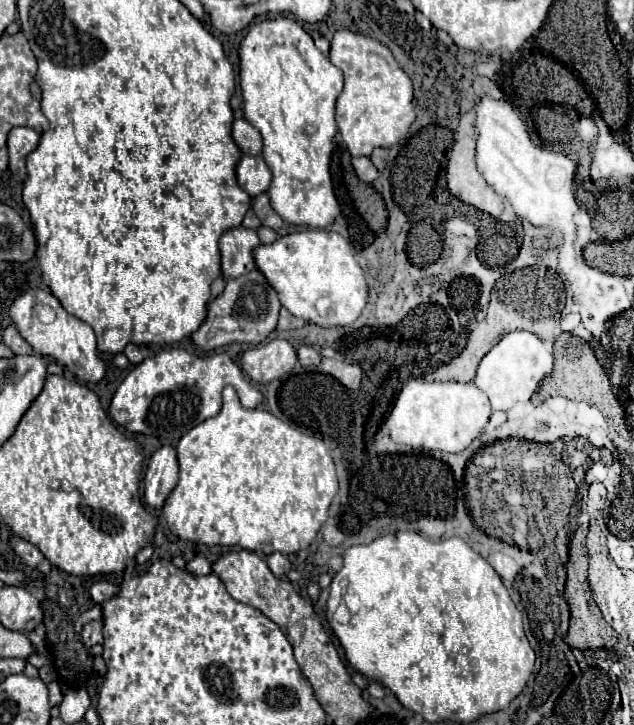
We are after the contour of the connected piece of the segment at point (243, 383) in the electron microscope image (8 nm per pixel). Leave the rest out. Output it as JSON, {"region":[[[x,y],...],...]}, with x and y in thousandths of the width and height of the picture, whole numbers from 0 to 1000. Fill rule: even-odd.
{"region":[[[259,481],[246,487],[243,492],[227,495],[218,506],[211,506],[202,520],[189,528],[189,534],[180,542],[180,550],[174,556],[174,572],[183,581],[183,586],[196,589],[199,594],[208,597],[227,597],[227,600],[243,600],[256,608],[256,614],[271,614],[278,617],[284,603],[309,589],[312,583],[338,575],[350,564],[350,537],[356,531],[372,534],[375,548],[385,561],[407,561],[416,550],[413,539],[382,514],[382,509],[363,495],[360,487],[328,487],[328,490],[312,490],[300,487],[293,481]]]}

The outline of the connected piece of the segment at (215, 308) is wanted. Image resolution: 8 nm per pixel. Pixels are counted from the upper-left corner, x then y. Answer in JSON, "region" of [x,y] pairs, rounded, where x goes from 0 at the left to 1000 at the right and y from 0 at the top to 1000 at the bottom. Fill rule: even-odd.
{"region":[[[394,374],[375,385],[363,385],[356,390],[356,399],[347,410],[341,410],[331,421],[328,421],[328,437],[325,443],[315,448],[315,454],[303,462],[306,476],[315,484],[331,484],[360,473],[410,473],[416,470],[435,451],[438,443],[438,432],[442,432],[442,412],[435,407],[435,401],[429,399],[429,393],[420,388],[420,382],[410,374]],[[341,437],[366,437],[375,443],[375,451],[369,457],[344,457],[334,459],[334,443]]]}

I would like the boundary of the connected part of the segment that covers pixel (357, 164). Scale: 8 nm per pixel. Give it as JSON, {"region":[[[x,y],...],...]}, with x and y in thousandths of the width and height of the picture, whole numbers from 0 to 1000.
{"region":[[[562,217],[555,219],[555,228],[558,228],[565,247],[574,252],[587,252],[596,244],[596,233],[587,228],[584,217]]]}

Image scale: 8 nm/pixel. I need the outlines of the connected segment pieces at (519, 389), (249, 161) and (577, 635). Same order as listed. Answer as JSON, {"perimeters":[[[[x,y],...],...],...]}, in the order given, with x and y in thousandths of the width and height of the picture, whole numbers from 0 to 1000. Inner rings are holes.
{"perimeters":[[[[808,457],[798,459],[757,498],[748,528],[770,545],[779,564],[801,567],[842,545],[852,526],[871,514],[871,501],[874,490],[849,462],[836,457]]],[[[385,214],[372,230],[372,244],[375,244],[375,255],[397,272],[423,263],[426,258],[426,247],[429,247],[429,239],[420,228],[420,222],[404,214]]],[[[915,724],[909,730],[909,735],[899,743],[899,774],[893,779],[896,785],[896,799],[893,799],[893,815],[890,823],[899,834],[899,861],[896,876],[893,876],[893,887],[899,892],[909,895],[946,895],[953,892],[953,887],[965,887],[972,890],[972,870],[953,857],[943,834],[934,826],[931,818],[931,807],[927,807],[927,796],[924,796],[924,785],[927,785],[927,760],[924,760],[924,738],[927,738],[927,724]]]]}

